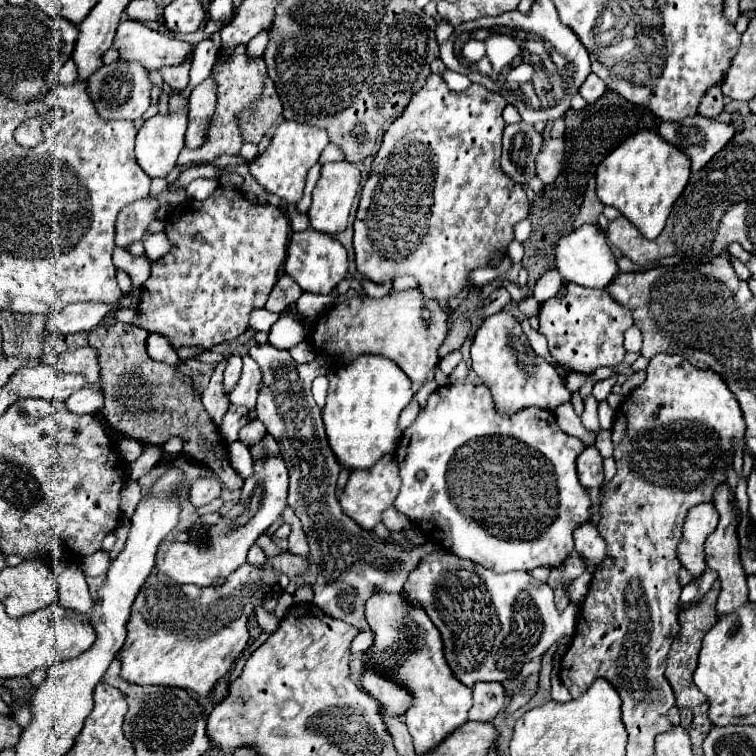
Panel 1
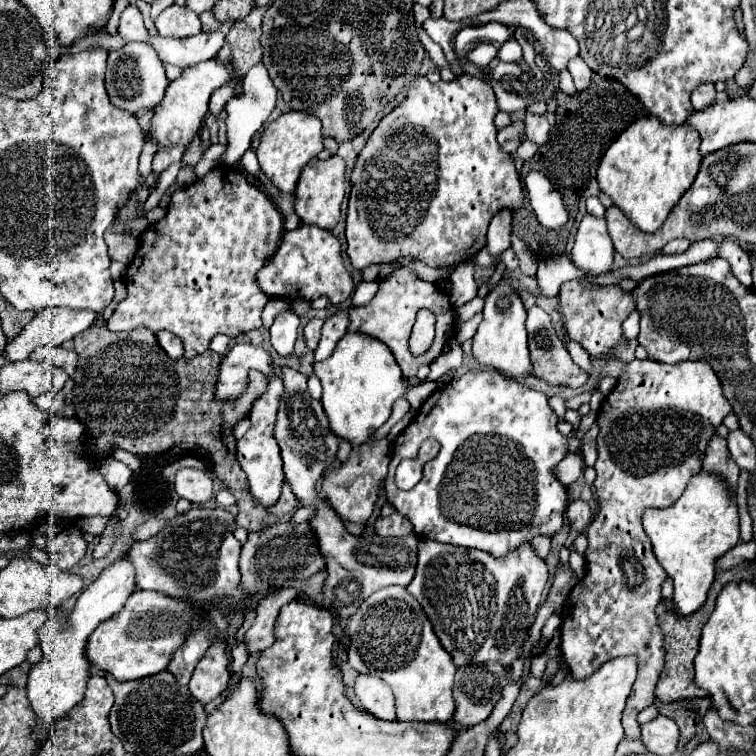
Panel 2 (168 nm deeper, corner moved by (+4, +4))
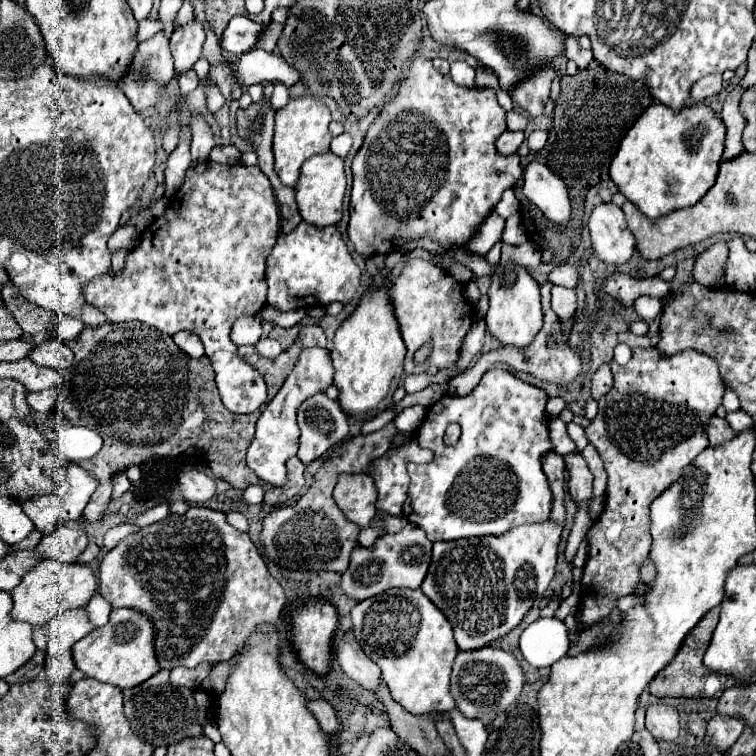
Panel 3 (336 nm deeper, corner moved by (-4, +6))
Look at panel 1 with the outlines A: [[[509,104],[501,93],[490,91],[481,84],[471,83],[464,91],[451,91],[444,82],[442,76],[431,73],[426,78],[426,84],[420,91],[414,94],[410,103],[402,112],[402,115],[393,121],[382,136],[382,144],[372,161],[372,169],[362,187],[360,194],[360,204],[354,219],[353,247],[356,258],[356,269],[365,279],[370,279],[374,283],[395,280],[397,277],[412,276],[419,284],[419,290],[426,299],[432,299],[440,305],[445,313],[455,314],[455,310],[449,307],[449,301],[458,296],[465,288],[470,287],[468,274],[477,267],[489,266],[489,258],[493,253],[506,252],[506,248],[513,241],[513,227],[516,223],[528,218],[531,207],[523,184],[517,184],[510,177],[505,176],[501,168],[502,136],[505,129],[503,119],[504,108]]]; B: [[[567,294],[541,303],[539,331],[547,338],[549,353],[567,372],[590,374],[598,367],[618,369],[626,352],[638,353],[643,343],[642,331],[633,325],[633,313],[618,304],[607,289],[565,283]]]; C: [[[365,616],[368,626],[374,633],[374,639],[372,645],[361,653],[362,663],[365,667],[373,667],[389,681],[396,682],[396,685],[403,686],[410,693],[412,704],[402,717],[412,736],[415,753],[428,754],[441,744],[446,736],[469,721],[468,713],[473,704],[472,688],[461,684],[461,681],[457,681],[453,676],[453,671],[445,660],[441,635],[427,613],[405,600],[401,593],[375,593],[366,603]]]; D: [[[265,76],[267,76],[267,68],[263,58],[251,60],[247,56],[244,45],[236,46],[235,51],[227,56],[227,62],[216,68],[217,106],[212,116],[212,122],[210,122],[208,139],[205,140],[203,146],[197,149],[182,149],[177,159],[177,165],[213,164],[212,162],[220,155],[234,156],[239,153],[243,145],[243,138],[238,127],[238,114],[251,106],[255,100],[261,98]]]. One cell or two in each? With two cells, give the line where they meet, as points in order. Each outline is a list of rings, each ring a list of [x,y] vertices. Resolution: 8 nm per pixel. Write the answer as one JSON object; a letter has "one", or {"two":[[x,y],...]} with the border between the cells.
{"A":"one","B":{"two":[[632,323],[623,334],[623,347],[627,351]]},"C":"one","D":"one"}

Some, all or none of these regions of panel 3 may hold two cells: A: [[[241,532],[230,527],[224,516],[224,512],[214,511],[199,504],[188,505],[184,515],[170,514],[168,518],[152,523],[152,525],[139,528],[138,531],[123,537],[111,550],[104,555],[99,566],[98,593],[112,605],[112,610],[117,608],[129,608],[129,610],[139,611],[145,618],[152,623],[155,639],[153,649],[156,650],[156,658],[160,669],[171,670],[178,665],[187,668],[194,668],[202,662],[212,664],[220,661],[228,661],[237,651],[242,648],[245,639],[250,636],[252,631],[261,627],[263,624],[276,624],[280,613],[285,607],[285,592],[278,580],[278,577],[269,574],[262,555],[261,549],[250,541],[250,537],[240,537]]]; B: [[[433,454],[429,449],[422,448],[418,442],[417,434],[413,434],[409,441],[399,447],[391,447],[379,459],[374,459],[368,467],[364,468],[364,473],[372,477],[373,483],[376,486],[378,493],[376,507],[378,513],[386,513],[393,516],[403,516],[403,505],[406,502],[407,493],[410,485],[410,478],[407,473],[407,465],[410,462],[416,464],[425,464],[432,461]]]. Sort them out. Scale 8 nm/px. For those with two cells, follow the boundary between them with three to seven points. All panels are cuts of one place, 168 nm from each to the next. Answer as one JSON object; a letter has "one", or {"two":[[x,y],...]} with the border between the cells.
{"A":"one","B":"one"}

